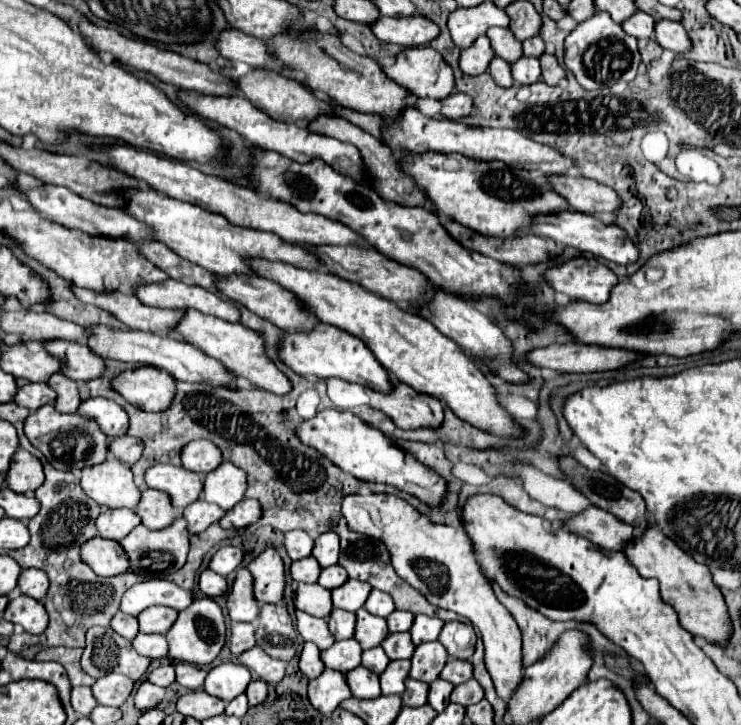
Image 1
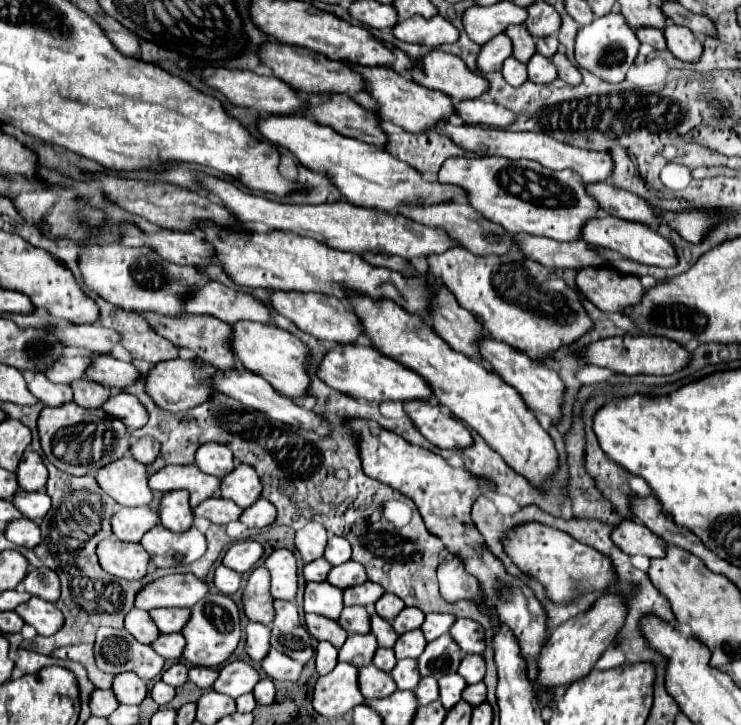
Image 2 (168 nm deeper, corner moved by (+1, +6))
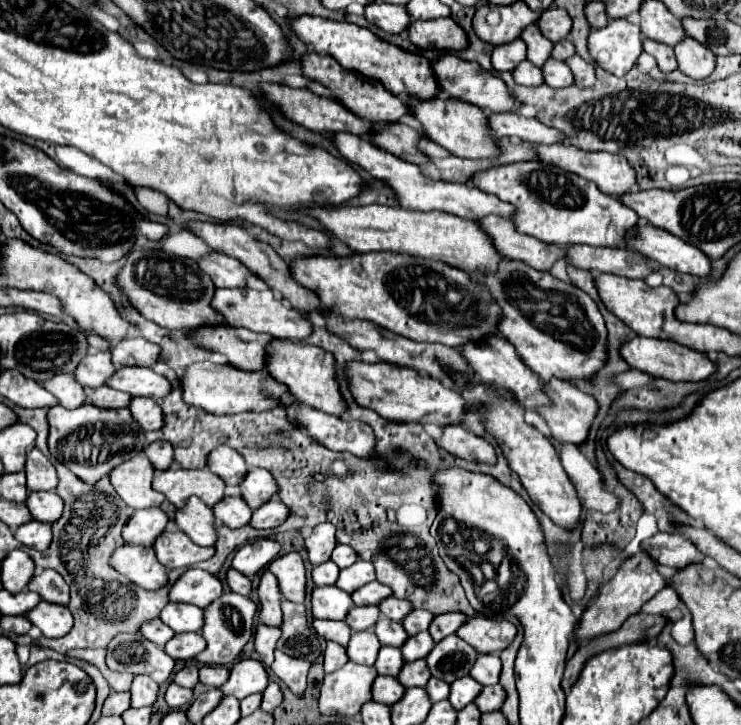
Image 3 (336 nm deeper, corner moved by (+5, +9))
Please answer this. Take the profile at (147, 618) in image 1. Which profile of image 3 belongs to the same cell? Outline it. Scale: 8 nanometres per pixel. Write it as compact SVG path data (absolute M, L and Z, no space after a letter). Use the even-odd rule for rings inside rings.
M171 602L163 608L161 612L161 620L171 626L171 630L175 630L177 634L181 632L199 632L205 624L205 616L203 610L185 602Z

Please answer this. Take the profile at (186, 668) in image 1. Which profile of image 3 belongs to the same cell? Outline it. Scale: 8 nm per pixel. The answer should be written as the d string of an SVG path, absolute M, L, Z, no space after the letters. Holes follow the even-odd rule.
M203 666L199 670L201 682L207 684L207 686L211 686L211 688L221 688L223 682L229 680L229 674L231 674L229 666L227 668L225 666Z

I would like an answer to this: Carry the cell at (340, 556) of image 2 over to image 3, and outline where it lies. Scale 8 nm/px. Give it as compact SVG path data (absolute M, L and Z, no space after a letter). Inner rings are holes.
M337 544L337 548L333 550L333 556L331 560L339 566L339 568L349 568L351 564L357 562L357 552L351 548L351 546L345 546L345 544Z

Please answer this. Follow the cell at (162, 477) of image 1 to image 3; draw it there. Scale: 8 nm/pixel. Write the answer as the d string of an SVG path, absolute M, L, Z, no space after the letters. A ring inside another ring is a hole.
M207 468L161 470L153 478L153 486L157 492L165 494L175 508L183 508L191 496L199 496L209 506L215 506L225 498L225 482Z

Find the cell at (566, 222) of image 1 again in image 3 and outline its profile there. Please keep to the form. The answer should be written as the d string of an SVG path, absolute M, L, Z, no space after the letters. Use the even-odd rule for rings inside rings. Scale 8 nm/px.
M643 224L643 238L639 238L639 242L635 242L635 246L629 248L643 252L645 258L665 268L683 274L693 274L699 278L707 278L713 268L711 260L699 248L651 224Z

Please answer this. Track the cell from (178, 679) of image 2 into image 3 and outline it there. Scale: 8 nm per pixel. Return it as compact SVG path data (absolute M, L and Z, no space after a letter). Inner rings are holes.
M195 664L185 666L183 670L179 670L173 676L173 682L179 684L179 686L183 686L183 688L195 688L199 684L199 668Z

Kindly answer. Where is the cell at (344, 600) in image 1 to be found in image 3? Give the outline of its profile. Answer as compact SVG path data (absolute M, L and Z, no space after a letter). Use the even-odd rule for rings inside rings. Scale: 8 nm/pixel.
M371 582L367 586L363 586L361 590L355 590L355 594L351 596L355 606L379 606L381 600L385 600L387 596L391 596L393 590L381 582Z

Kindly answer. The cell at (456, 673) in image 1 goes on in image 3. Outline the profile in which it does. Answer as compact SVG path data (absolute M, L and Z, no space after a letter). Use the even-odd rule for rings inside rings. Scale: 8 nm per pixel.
M481 654L479 662L475 662L471 670L471 678L475 678L483 686L497 684L499 674L501 674L501 660L497 654Z

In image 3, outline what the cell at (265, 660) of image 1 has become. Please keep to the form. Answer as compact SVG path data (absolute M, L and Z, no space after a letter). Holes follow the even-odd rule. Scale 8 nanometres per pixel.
M275 652L275 662L271 664L271 670L291 688L295 694L303 694L307 688L307 672L309 672L309 662L307 660L297 660L291 658L283 652Z

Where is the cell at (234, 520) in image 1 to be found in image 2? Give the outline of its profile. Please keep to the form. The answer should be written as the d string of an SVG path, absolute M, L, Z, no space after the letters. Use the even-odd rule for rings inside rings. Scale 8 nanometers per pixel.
M261 497L251 507L243 509L239 521L245 523L247 527L265 527L265 525L269 525L269 523L275 521L275 515L277 515L275 507L267 499Z

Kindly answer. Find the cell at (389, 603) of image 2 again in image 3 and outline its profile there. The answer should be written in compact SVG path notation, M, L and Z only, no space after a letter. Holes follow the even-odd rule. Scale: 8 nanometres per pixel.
M389 596L387 600L383 600L379 604L379 610L381 614L385 614L387 618L395 620L395 622L401 622L411 610L413 610L413 604L407 600L407 598L395 598L395 596Z

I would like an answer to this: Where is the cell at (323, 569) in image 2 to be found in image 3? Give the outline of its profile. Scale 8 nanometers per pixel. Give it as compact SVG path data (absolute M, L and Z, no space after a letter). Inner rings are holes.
M325 562L313 568L313 582L317 586L333 586L339 578L339 566L335 562Z

